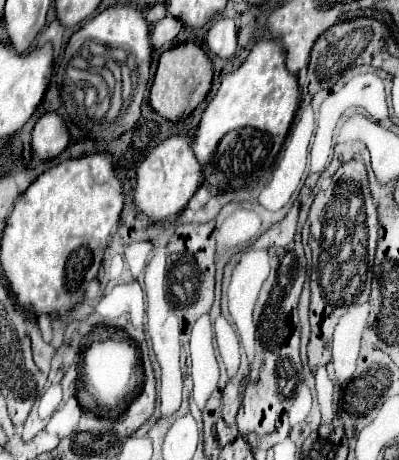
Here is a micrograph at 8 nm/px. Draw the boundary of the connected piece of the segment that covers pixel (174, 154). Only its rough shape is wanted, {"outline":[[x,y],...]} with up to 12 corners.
{"outline":[[171,137],[139,165],[137,209],[159,223],[201,185],[191,139]]}

